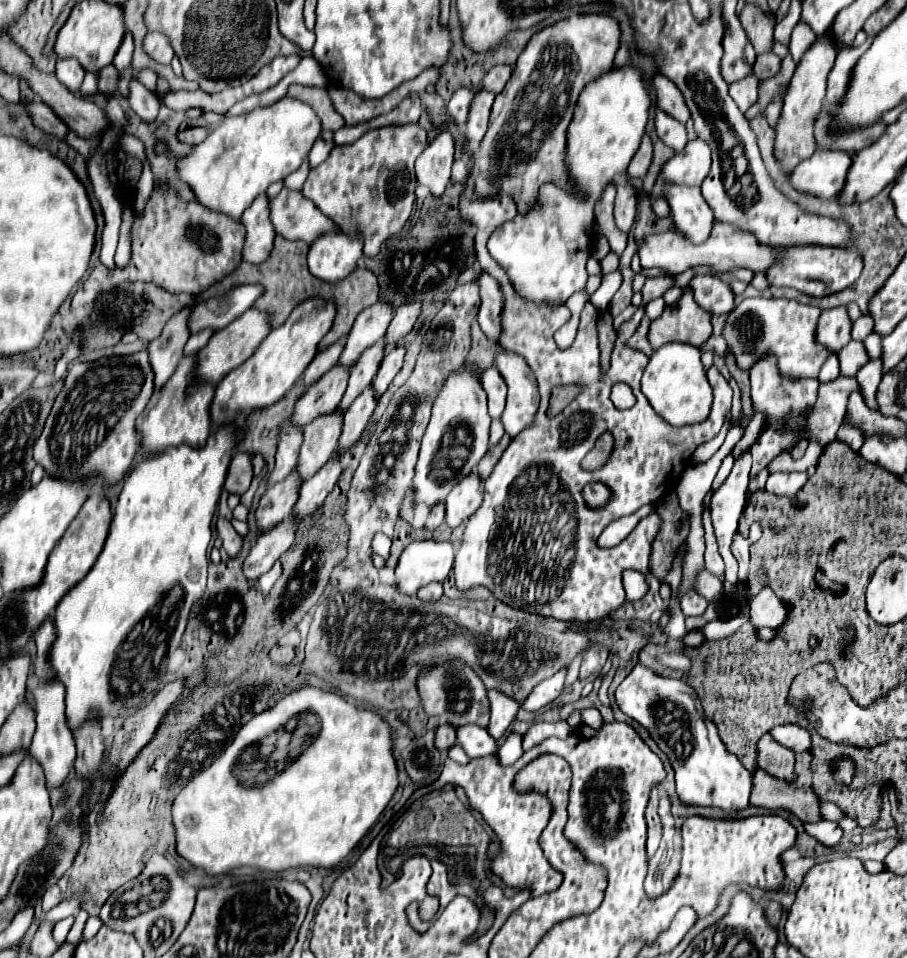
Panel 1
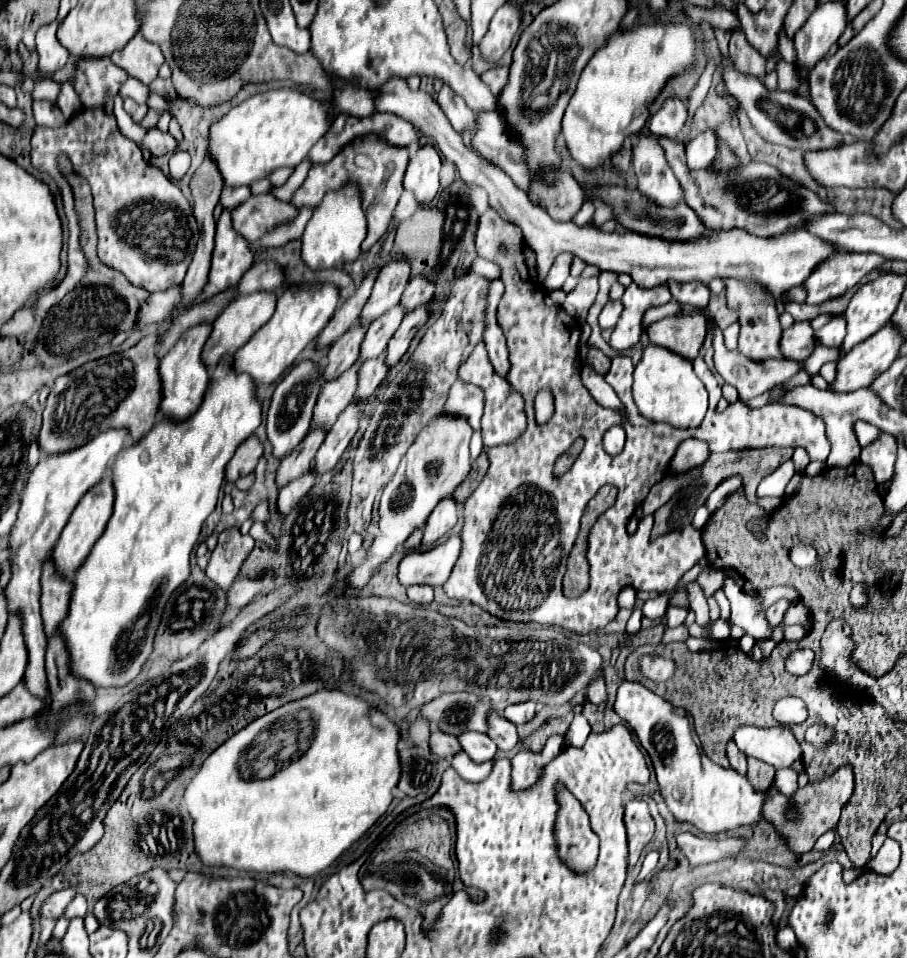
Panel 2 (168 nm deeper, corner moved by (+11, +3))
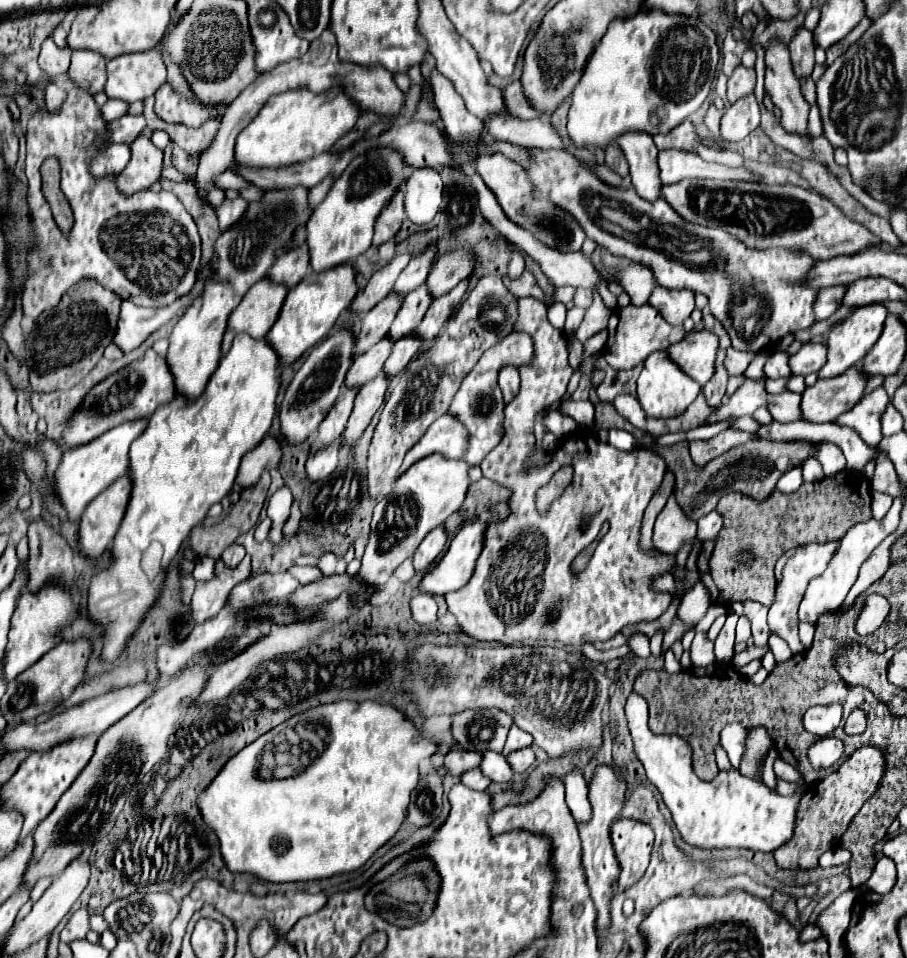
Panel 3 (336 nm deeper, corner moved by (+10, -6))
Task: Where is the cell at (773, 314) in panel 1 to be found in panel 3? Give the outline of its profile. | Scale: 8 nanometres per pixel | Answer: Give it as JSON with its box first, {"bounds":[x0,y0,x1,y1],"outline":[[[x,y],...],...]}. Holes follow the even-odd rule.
{"bounds":[724,347,757,375],"outline":[[[730,347],[726,351],[726,361],[724,361],[728,373],[730,375],[742,375],[756,355],[757,353],[736,351]]]}

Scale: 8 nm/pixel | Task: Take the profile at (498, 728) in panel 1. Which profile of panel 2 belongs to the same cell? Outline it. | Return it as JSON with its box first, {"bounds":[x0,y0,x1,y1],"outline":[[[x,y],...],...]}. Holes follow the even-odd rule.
{"bounds":[487,708,519,750],"outline":[[[493,708],[487,716],[487,736],[501,748],[501,750],[511,750],[519,736],[517,736],[517,730],[515,730],[515,724],[511,724],[509,720],[505,720],[503,716],[499,716]]]}

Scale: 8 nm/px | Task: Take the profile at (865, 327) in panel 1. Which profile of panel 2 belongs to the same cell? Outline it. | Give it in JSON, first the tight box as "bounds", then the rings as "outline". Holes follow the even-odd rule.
{"bounds":[817,316,847,346],"outline":[[[835,316],[825,328],[817,330],[817,342],[825,346],[839,346],[847,334],[847,320],[845,316]]]}

